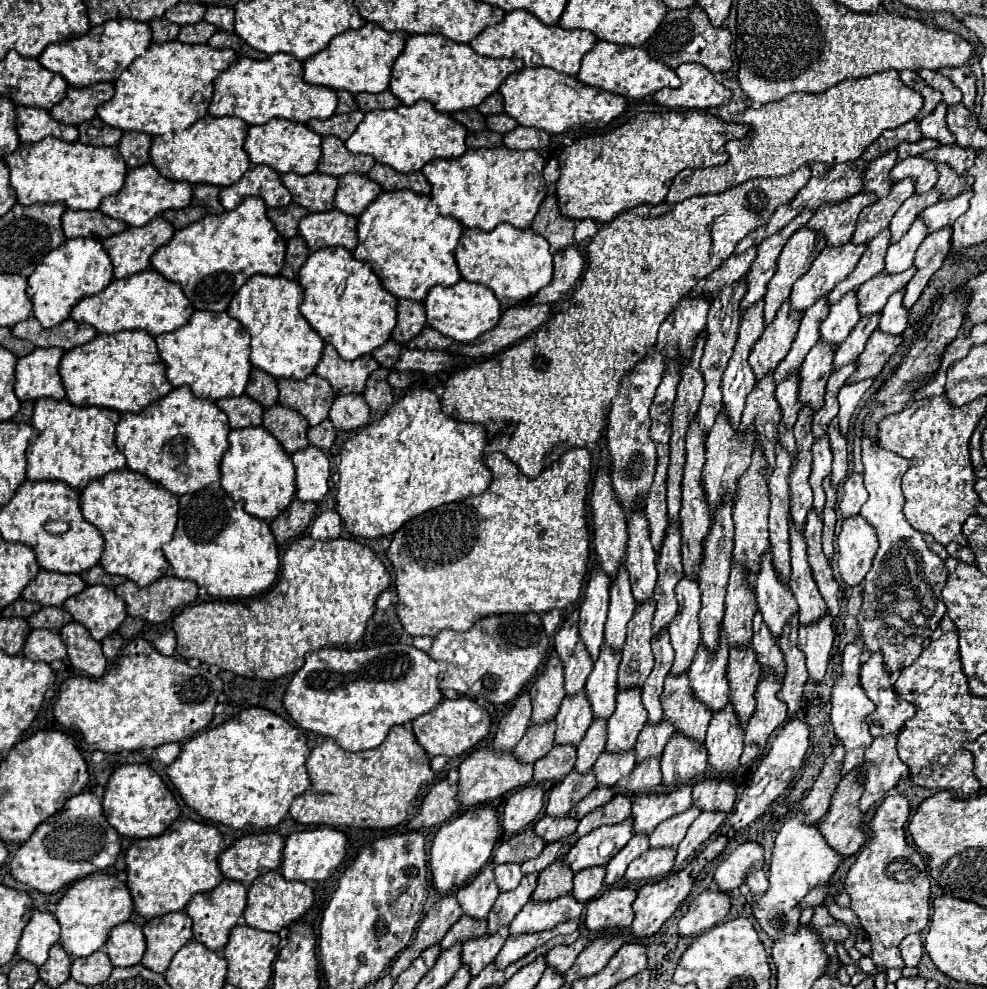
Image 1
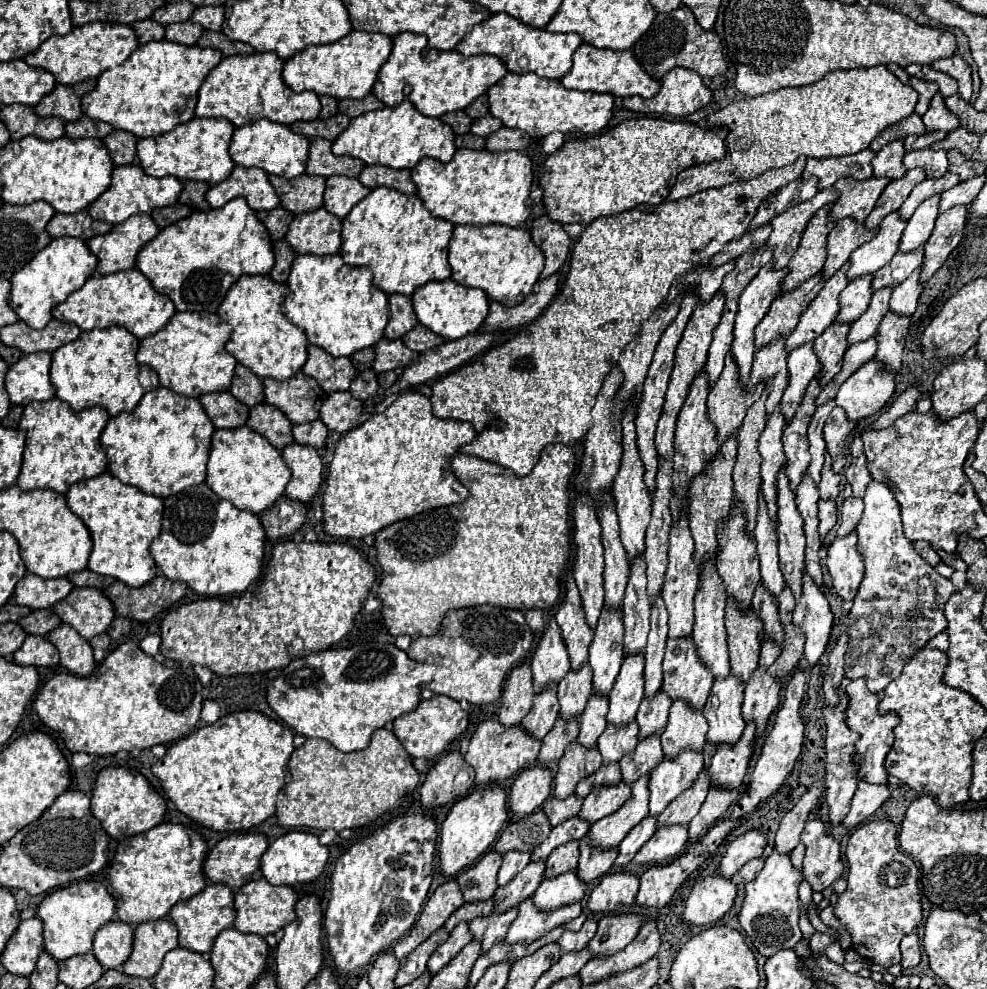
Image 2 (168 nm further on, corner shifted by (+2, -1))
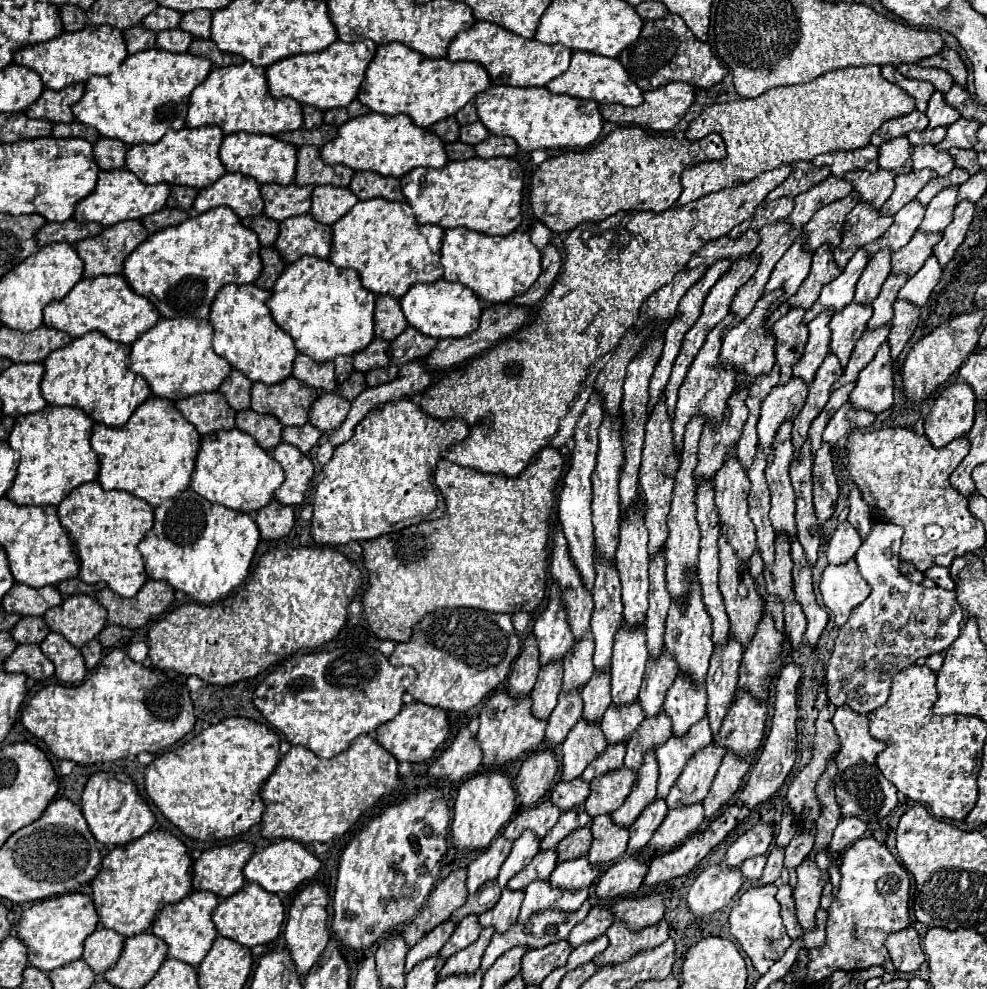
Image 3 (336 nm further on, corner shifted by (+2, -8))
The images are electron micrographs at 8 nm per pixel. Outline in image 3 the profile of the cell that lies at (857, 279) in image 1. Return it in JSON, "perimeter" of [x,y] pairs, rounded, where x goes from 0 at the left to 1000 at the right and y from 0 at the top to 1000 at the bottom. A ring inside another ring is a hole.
{"perimeter":[[[930,202],[920,204],[912,214],[908,214],[906,226],[890,243],[877,247],[875,253],[879,257],[888,257],[894,251],[902,251],[904,255],[908,255],[910,251],[918,249],[922,245],[922,241],[926,239],[926,235],[930,233],[930,229],[936,220],[936,214],[938,214],[938,210]]]}

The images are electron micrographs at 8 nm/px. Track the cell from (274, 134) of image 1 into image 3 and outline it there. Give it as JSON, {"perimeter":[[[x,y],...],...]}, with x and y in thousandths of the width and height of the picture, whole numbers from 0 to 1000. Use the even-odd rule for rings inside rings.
{"perimeter":[[[251,133],[231,135],[227,138],[225,148],[223,148],[223,162],[229,174],[249,176],[263,186],[278,184],[284,188],[292,188],[298,184],[298,176],[300,176],[300,150],[296,146],[280,142],[278,138],[251,135]]]}

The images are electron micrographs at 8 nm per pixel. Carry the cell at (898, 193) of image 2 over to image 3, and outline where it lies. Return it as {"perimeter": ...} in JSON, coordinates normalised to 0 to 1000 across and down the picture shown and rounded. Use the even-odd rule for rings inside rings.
{"perimeter":[[[936,170],[936,172],[924,172],[920,176],[910,176],[908,178],[908,190],[904,194],[904,198],[896,204],[896,208],[892,210],[894,216],[898,218],[906,218],[912,210],[916,210],[922,202],[928,200],[928,196],[944,182],[948,180],[946,172]]]}

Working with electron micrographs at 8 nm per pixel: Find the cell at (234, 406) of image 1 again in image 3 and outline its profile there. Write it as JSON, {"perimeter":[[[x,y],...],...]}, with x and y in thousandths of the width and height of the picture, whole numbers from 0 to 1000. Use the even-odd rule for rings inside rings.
{"perimeter":[[[207,396],[201,400],[190,400],[178,404],[176,408],[205,441],[237,433],[239,417],[233,413],[233,408],[223,396]]]}

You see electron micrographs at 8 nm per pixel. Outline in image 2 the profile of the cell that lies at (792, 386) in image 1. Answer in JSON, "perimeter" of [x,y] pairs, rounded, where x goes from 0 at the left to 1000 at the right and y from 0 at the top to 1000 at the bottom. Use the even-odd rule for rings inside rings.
{"perimeter":[[[815,347],[813,351],[804,353],[798,359],[798,391],[792,401],[792,418],[794,422],[802,422],[806,416],[806,410],[811,407],[819,387],[825,383],[825,379],[831,373],[831,365],[823,355],[823,347]]]}

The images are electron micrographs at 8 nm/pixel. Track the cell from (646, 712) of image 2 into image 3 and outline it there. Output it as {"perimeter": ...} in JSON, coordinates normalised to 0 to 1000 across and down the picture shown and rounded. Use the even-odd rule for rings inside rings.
{"perimeter":[[[675,655],[671,657],[671,665],[667,665],[667,669],[655,671],[655,686],[650,688],[650,698],[646,702],[646,708],[655,718],[657,726],[665,724],[671,718],[675,698],[681,694],[685,681],[687,673],[683,673],[683,669],[675,665]]]}

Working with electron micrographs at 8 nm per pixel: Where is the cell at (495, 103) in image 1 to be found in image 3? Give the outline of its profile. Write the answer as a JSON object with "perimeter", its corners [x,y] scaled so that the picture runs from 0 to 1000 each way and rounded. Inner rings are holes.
{"perimeter":[[[474,103],[474,105],[462,115],[462,121],[464,121],[466,127],[476,125],[476,123],[482,123],[484,117],[482,117],[482,107],[480,107],[480,103]]]}

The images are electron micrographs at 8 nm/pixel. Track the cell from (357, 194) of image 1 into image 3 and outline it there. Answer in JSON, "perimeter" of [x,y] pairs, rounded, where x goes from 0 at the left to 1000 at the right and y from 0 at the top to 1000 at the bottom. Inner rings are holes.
{"perimeter":[[[322,188],[316,194],[316,210],[314,216],[326,226],[338,226],[347,220],[363,200],[353,190],[342,188]]]}

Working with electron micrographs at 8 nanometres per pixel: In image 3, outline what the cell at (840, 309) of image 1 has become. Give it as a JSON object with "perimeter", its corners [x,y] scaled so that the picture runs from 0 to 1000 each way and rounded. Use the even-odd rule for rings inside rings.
{"perimeter":[[[892,253],[881,261],[879,269],[875,271],[867,287],[867,299],[865,299],[867,305],[873,305],[873,307],[883,305],[892,297],[892,291],[902,277],[902,261],[904,261],[902,253]]]}

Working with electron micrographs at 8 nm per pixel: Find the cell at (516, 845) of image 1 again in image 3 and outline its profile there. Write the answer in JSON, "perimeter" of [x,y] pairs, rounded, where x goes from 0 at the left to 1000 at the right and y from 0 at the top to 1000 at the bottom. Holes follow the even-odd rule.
{"perimeter":[[[551,809],[539,817],[531,817],[529,821],[525,821],[525,825],[513,833],[509,845],[513,849],[523,849],[529,839],[541,839],[545,847],[551,847],[553,841],[565,831],[565,827],[567,819],[557,809]]]}

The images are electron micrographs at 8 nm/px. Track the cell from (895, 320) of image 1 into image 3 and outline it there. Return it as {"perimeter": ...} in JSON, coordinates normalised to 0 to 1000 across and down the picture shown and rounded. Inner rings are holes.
{"perimeter":[[[942,259],[936,269],[926,277],[926,281],[922,281],[914,293],[910,295],[912,303],[920,303],[928,309],[936,309],[942,295],[946,293],[946,289],[952,285],[954,281],[954,269],[950,267],[950,263],[946,259]]]}

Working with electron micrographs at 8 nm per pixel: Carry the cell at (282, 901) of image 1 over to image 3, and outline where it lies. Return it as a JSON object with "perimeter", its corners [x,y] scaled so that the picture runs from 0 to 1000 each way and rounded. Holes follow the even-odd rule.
{"perimeter":[[[249,892],[239,904],[231,906],[229,910],[225,910],[219,920],[215,922],[215,932],[221,940],[221,944],[243,952],[249,959],[257,959],[261,954],[274,954],[276,950],[280,950],[280,946],[286,940],[286,932],[288,932],[288,918],[282,906],[272,904],[270,900],[265,900],[265,896],[259,896],[255,892]]]}

